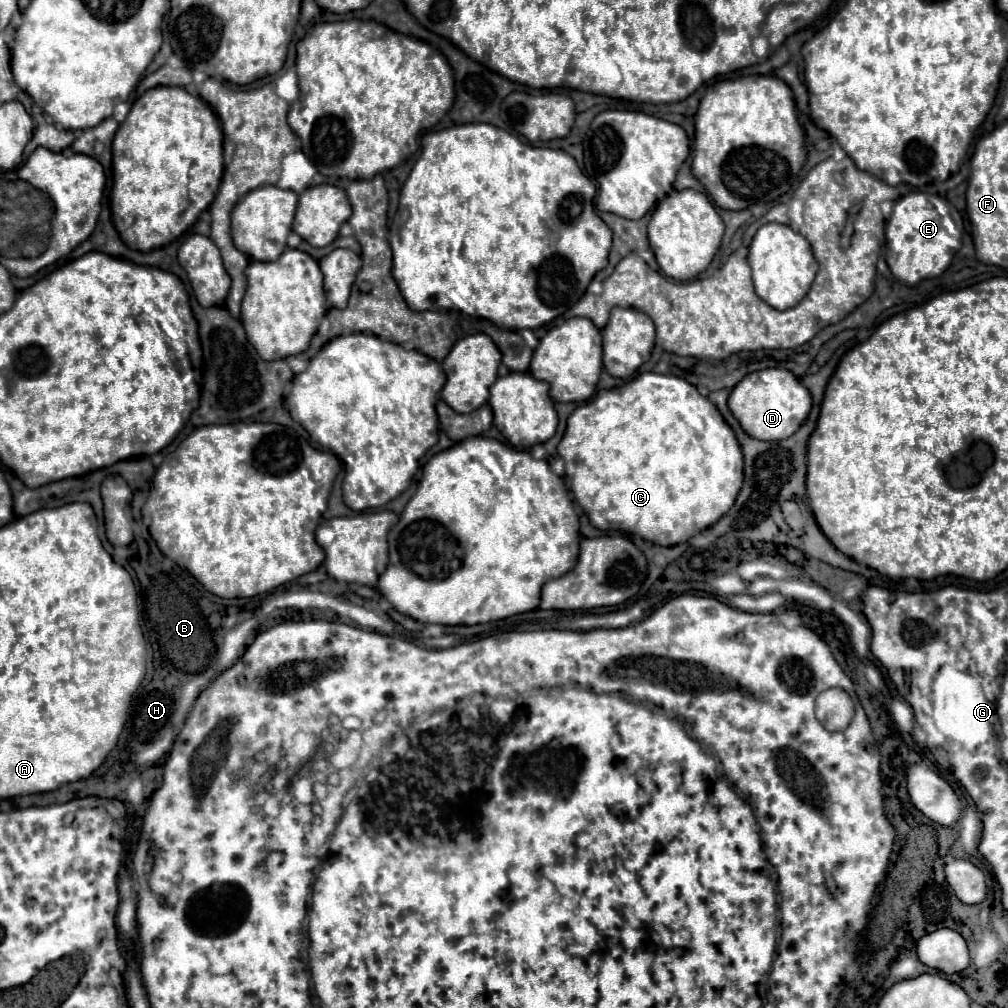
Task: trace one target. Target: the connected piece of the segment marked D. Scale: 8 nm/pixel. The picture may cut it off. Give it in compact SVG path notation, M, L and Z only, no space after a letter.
M767 368L747 374L729 396L729 410L741 428L757 440L783 440L797 432L811 412L811 394L789 370Z

